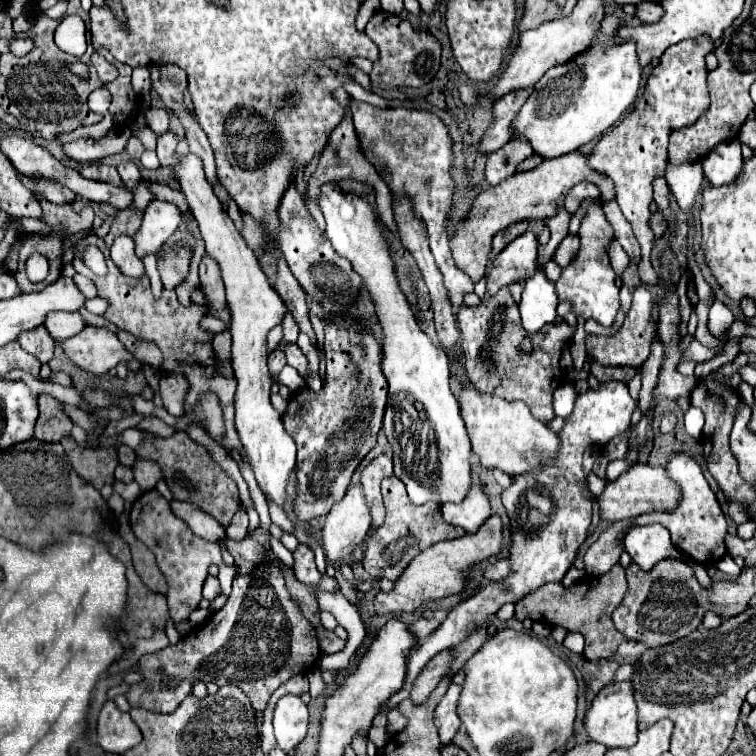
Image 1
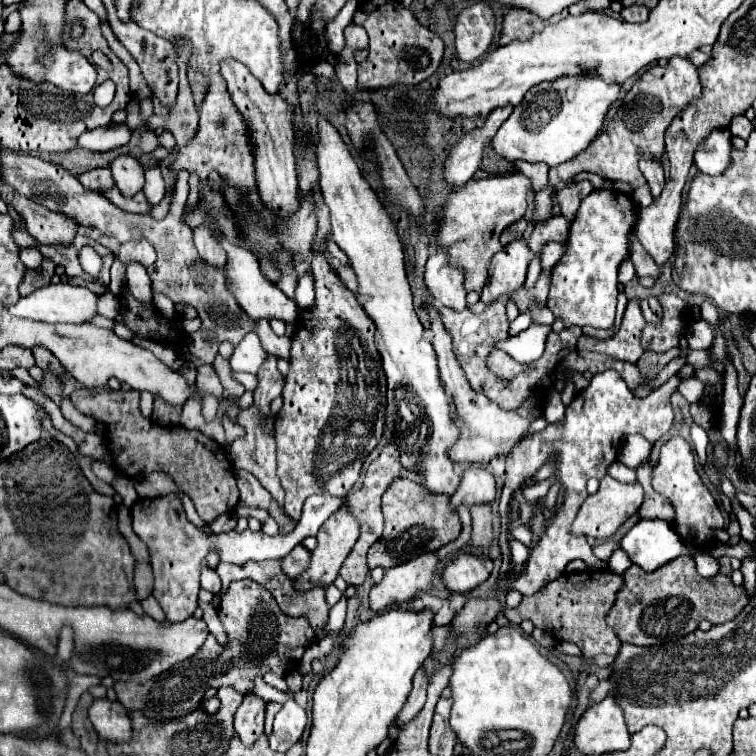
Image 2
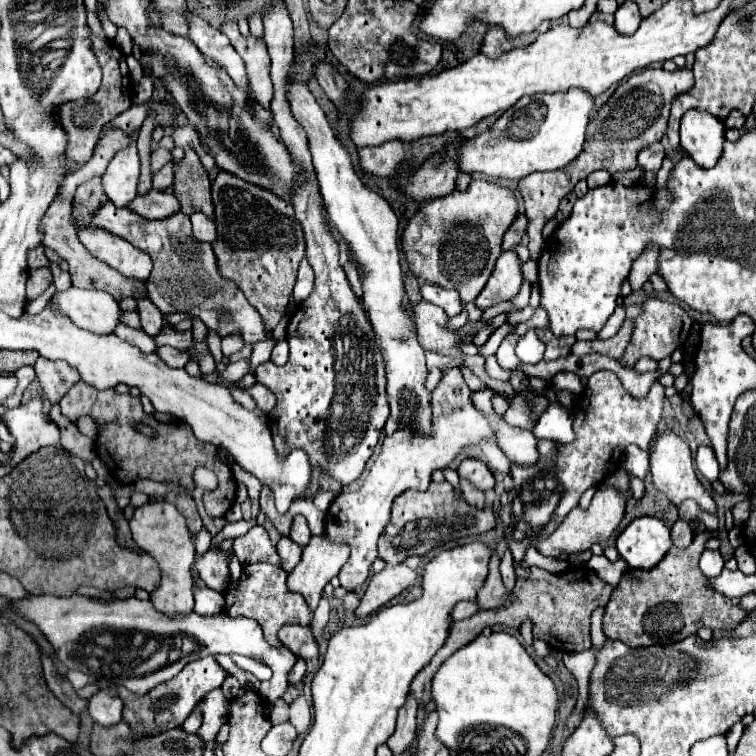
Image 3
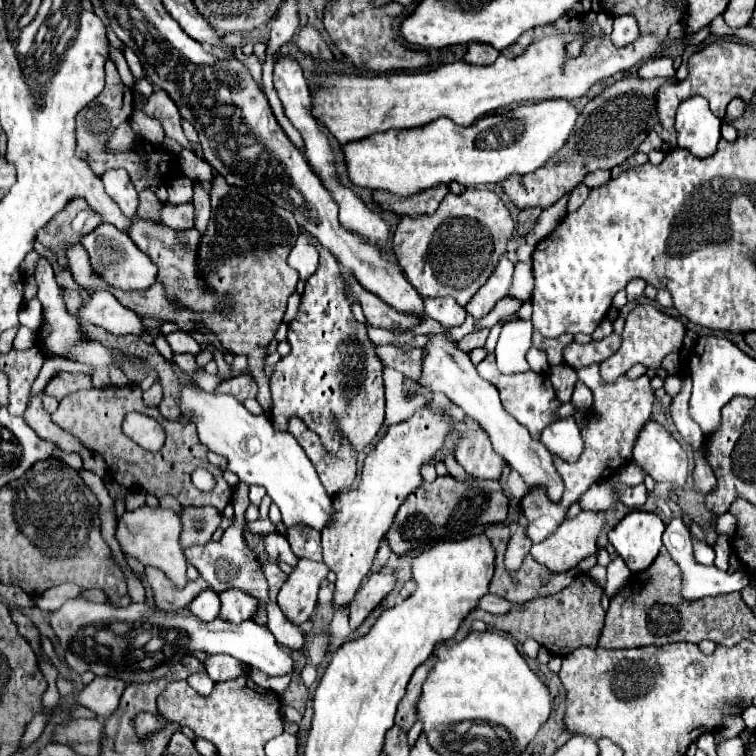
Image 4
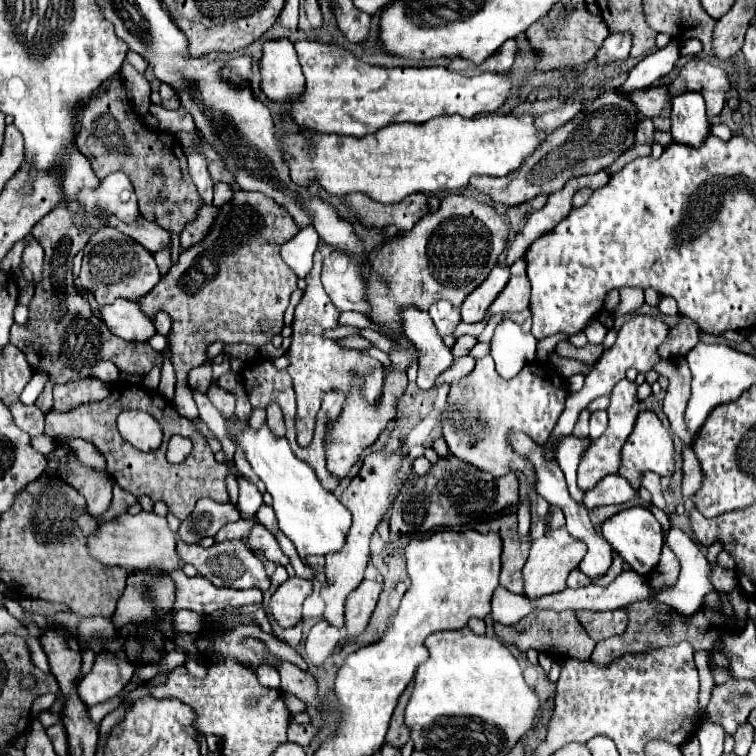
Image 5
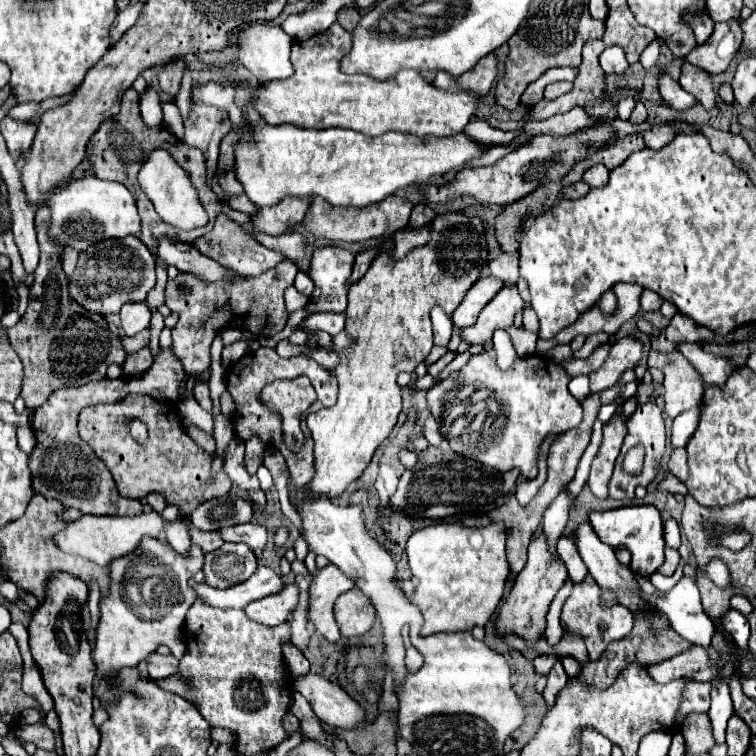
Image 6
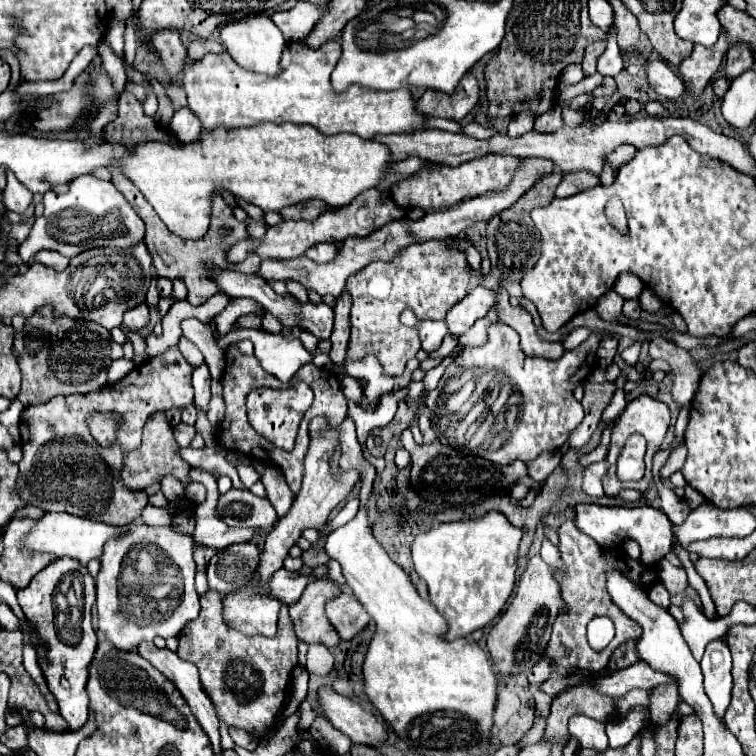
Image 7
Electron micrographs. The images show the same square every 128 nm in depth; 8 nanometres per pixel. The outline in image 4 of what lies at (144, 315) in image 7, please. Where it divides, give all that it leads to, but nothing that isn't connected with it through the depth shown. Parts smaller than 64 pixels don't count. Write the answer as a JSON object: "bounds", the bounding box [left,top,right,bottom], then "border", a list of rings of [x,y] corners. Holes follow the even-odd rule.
{"bounds":[76,292,201,356],"border":[[[94,292],[84,302],[82,308],[78,308],[76,314],[80,320],[90,322],[94,326],[104,328],[106,332],[114,336],[122,334],[134,334],[140,336],[142,330],[146,330],[130,308],[122,306],[110,292]],[[176,331],[165,336],[175,354],[191,353],[195,356],[201,351],[198,343],[187,333]]]}

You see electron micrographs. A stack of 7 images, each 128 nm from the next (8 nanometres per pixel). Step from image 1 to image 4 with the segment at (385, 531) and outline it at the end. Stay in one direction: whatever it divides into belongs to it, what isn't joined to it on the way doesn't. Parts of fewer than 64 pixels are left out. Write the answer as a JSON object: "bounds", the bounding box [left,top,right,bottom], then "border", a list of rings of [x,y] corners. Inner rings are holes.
{"bounds":[386,476,508,556],"border":[[[438,476],[436,482],[424,482],[412,492],[400,510],[396,512],[394,524],[386,534],[386,542],[396,556],[404,556],[424,544],[434,546],[444,540],[460,540],[472,530],[490,524],[502,524],[508,514],[508,498],[500,488],[498,480],[468,478],[468,482],[456,482],[452,476]]]}

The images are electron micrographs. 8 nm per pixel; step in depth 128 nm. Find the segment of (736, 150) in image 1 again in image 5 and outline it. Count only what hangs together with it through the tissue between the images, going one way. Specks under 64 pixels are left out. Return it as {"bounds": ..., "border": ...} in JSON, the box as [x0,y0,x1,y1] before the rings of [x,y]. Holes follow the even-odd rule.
{"bounds":[672,92,710,146],"border":[[[686,92],[672,98],[672,138],[674,142],[700,146],[710,136],[704,98],[696,92]]]}

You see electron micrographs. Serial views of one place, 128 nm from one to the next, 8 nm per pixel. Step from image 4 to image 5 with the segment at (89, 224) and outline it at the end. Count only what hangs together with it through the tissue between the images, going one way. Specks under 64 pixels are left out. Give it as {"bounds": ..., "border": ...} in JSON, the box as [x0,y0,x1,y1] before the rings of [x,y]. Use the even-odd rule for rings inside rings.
{"bounds":[10,206,162,382],"border":[[[58,206],[50,214],[46,214],[34,228],[32,236],[40,242],[46,252],[44,258],[44,280],[36,286],[36,294],[30,308],[30,320],[26,326],[12,326],[10,340],[18,346],[36,372],[48,372],[50,382],[68,382],[76,378],[88,378],[92,364],[98,360],[110,360],[118,366],[120,372],[126,374],[148,374],[154,366],[162,366],[162,352],[152,350],[148,342],[126,342],[114,336],[104,322],[92,312],[90,304],[76,292],[72,280],[72,260],[78,250],[86,246],[90,236],[94,234],[92,226],[78,228],[74,224],[76,214],[68,208]]]}

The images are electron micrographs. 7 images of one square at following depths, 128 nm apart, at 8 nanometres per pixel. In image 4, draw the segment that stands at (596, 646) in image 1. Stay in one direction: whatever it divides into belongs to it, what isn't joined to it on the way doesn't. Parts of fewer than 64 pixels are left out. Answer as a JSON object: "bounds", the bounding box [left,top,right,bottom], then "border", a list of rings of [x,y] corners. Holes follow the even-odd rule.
{"bounds":[396,572,606,730],"border":[[[582,572],[576,576],[576,580],[572,580],[568,588],[550,596],[532,598],[520,606],[514,606],[512,612],[506,612],[504,616],[492,616],[490,612],[484,610],[472,610],[464,618],[458,634],[452,640],[448,640],[448,644],[464,640],[472,630],[474,620],[484,620],[488,626],[496,626],[498,630],[512,634],[518,642],[524,642],[526,638],[534,638],[552,656],[566,656],[568,652],[574,652],[580,646],[594,648],[598,644],[602,624],[604,624],[604,614],[606,614],[600,606],[600,600],[602,600],[602,588],[586,572]],[[432,654],[424,664],[420,664],[416,668],[416,672],[412,674],[412,680],[408,682],[406,696],[402,698],[402,704],[398,706],[398,714],[396,714],[396,724],[400,724],[404,730],[410,730],[416,720],[416,704],[418,704],[418,698],[422,692],[422,684],[426,680],[428,672],[432,670],[434,662],[436,662],[436,654]]]}

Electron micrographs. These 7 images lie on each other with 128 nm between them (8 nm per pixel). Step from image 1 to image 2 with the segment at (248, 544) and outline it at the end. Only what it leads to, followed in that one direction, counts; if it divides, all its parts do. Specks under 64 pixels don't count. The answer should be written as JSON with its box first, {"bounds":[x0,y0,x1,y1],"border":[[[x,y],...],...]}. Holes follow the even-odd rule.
{"bounds":[216,560,328,636],"border":[[[248,560],[246,566],[218,566],[216,572],[218,572],[220,580],[222,580],[222,590],[220,590],[218,598],[216,598],[218,602],[222,600],[220,596],[228,590],[230,582],[238,582],[238,580],[250,578],[250,580],[266,586],[266,588],[274,594],[274,598],[276,598],[276,602],[278,602],[278,606],[280,606],[280,610],[282,610],[284,614],[288,614],[288,616],[304,616],[304,618],[310,622],[310,626],[314,628],[316,636],[320,636],[320,634],[324,632],[324,626],[326,626],[326,622],[328,622],[328,606],[326,606],[326,600],[324,600],[324,586],[314,586],[314,590],[308,590],[308,592],[296,590],[294,580],[282,574],[280,560],[264,560],[264,562]]]}

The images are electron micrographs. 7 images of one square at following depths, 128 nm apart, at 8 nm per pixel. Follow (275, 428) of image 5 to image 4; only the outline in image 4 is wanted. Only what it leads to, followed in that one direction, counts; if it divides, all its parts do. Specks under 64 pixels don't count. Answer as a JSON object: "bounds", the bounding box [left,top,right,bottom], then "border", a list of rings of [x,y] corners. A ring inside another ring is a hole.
{"bounds":[66,176,300,414],"border":[[[216,176],[212,180],[212,188],[210,188],[210,200],[212,200],[212,218],[208,224],[208,230],[204,232],[202,240],[200,240],[200,252],[198,252],[198,268],[200,274],[204,276],[204,280],[208,282],[208,286],[216,292],[230,292],[236,298],[236,308],[230,310],[228,314],[198,314],[198,312],[190,312],[184,310],[180,306],[174,306],[168,298],[164,298],[164,286],[162,284],[154,284],[148,290],[136,290],[136,292],[120,292],[118,288],[112,288],[110,284],[104,286],[104,278],[96,276],[96,272],[92,272],[90,260],[88,260],[88,252],[84,252],[82,244],[68,244],[66,248],[66,258],[68,258],[69,269],[74,274],[76,284],[80,284],[86,290],[110,290],[126,308],[142,314],[142,316],[154,316],[154,318],[166,318],[176,322],[184,332],[192,332],[196,324],[204,324],[210,330],[214,330],[214,334],[218,336],[218,340],[224,344],[224,348],[232,354],[246,354],[248,356],[248,364],[250,364],[250,374],[256,378],[258,382],[258,402],[262,404],[264,412],[270,414],[272,408],[272,398],[270,398],[270,388],[268,388],[268,378],[262,374],[264,368],[264,356],[266,356],[266,346],[270,344],[270,340],[274,338],[284,310],[286,310],[286,300],[290,298],[290,294],[296,290],[298,284],[298,272],[294,268],[288,266],[288,254],[292,250],[292,246],[296,244],[296,238],[300,234],[300,226],[296,224],[296,218],[292,216],[292,212],[274,206],[268,202],[268,198],[256,194],[256,192],[248,192],[244,188],[232,188],[230,184],[226,184],[224,176]]]}

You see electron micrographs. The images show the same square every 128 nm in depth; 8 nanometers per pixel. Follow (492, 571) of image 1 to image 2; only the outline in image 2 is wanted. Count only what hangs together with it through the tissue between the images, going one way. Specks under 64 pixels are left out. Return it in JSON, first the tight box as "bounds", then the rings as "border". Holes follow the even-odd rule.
{"bounds":[444,554,492,594],"border":[[[458,554],[454,562],[450,562],[444,570],[444,582],[452,592],[466,594],[468,590],[482,584],[492,572],[492,560],[474,556],[474,554]]]}

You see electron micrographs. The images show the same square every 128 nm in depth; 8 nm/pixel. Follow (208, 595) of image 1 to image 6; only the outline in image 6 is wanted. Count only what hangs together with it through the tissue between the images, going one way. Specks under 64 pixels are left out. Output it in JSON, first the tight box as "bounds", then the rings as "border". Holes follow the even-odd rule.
{"bounds":[166,518,258,588],"border":[[[178,518],[176,522],[166,522],[166,540],[168,544],[180,552],[180,554],[188,554],[188,544],[190,544],[190,536],[188,536],[188,528],[186,528],[186,520]],[[224,542],[218,550],[204,554],[204,578],[214,588],[230,588],[256,572],[258,560],[246,544]]]}

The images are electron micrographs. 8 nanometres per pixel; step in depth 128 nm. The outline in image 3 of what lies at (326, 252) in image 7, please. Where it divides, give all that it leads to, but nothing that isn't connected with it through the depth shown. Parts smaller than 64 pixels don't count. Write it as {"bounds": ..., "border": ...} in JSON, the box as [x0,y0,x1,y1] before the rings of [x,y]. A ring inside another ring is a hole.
{"bounds":[408,302,488,358],"border":[[[420,302],[414,306],[408,306],[414,312],[416,328],[418,328],[418,338],[420,344],[426,350],[450,356],[450,358],[464,358],[466,354],[462,352],[464,336],[476,336],[480,330],[488,326],[486,320],[476,320],[468,322],[458,330],[448,328],[448,316],[444,316],[442,308],[436,308],[434,304]]]}

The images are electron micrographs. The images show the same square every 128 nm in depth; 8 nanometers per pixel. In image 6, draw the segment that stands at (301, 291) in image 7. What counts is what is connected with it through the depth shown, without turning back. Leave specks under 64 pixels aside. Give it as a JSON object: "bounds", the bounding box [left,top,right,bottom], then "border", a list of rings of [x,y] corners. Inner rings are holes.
{"bounds":[286,286,308,314],"border":[[[290,286],[286,290],[286,310],[292,314],[296,310],[302,310],[308,304],[308,298],[304,294],[300,294],[294,286]]]}

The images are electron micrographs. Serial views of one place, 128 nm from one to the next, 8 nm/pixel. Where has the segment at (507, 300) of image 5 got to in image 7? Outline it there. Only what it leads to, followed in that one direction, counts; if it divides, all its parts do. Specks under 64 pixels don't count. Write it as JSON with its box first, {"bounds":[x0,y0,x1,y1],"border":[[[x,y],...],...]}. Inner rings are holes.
{"bounds":[430,334,458,358],"border":[[[448,334],[446,338],[444,338],[444,342],[442,342],[442,346],[436,350],[436,352],[432,352],[430,354],[430,358],[436,358],[436,356],[448,356],[452,350],[456,350],[456,346],[458,346],[458,336],[454,336],[454,334]]]}

